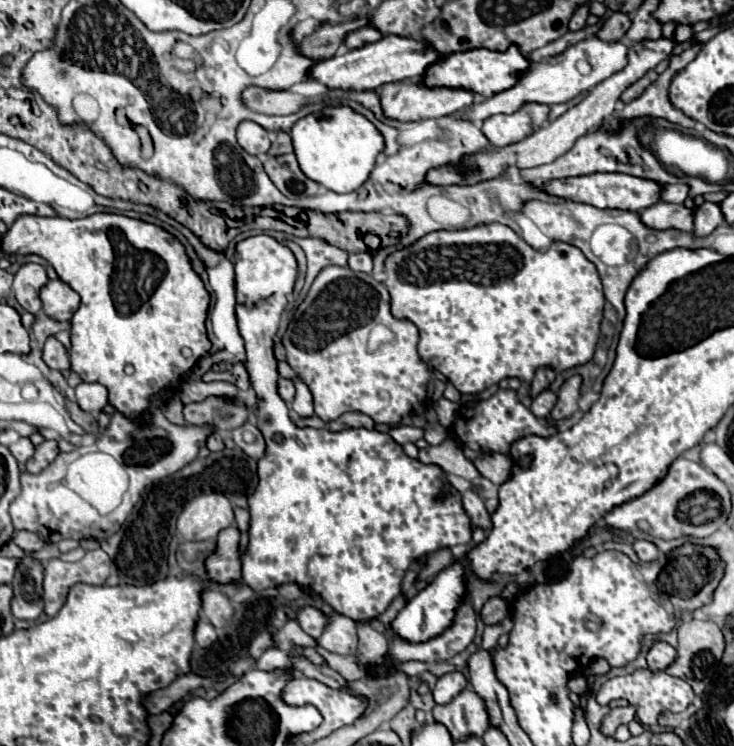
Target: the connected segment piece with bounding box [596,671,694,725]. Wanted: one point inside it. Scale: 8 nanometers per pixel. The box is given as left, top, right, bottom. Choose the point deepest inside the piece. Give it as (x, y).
(653, 692)

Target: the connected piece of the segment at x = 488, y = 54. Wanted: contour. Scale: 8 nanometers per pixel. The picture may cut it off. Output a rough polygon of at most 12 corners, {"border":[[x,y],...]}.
{"border":[[516,47],[468,49],[434,63],[424,85],[492,97],[532,61]]}

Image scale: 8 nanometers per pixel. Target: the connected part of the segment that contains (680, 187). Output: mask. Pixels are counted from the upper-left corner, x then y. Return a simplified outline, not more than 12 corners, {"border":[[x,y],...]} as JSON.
{"border":[[684,183],[668,185],[662,201],[684,203],[690,187]]}

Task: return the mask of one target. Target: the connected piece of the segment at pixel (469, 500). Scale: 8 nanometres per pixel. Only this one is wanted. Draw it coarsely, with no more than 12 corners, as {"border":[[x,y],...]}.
{"border":[[472,489],[462,493],[472,527],[492,527],[484,501]]}

